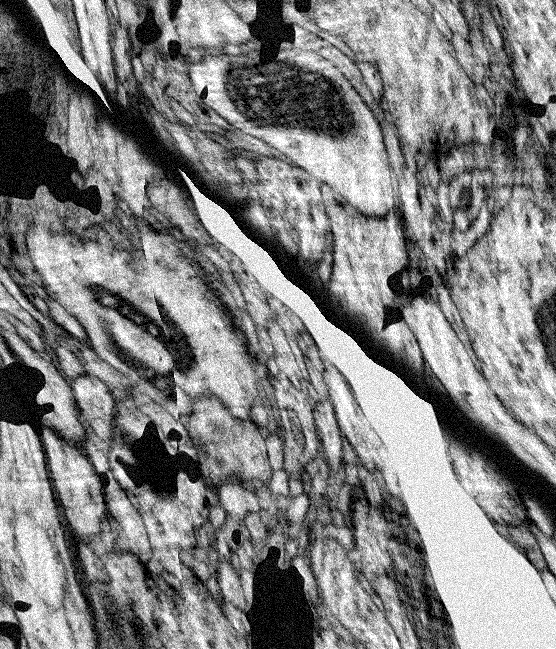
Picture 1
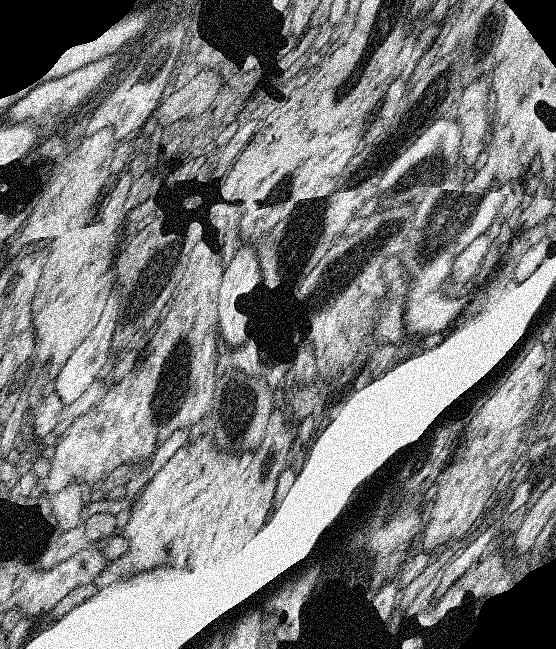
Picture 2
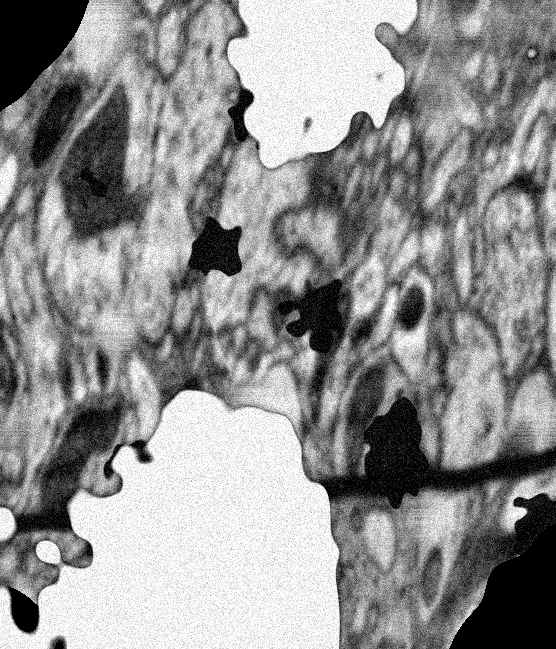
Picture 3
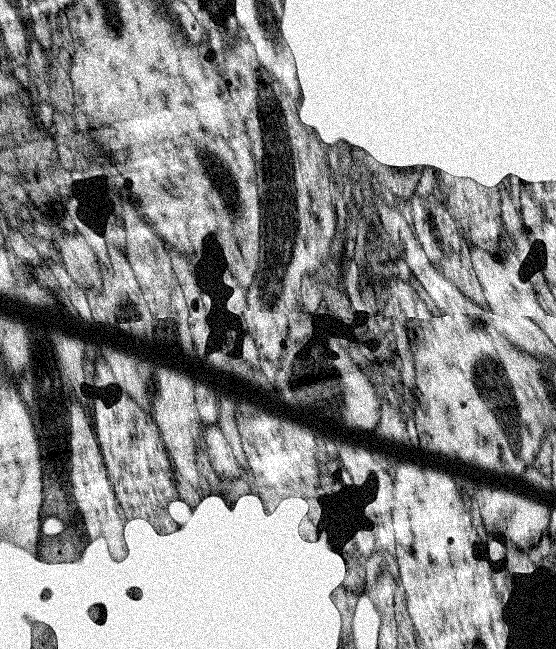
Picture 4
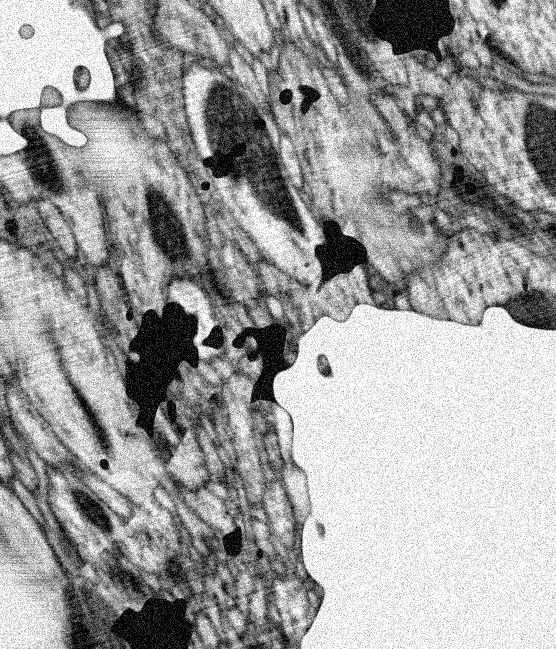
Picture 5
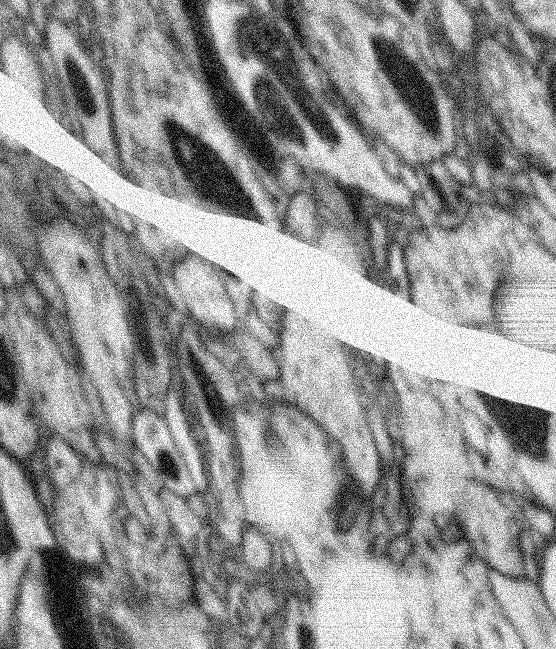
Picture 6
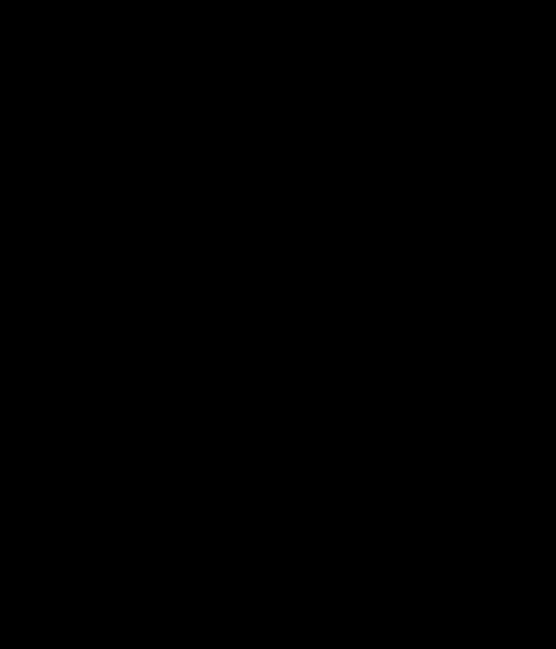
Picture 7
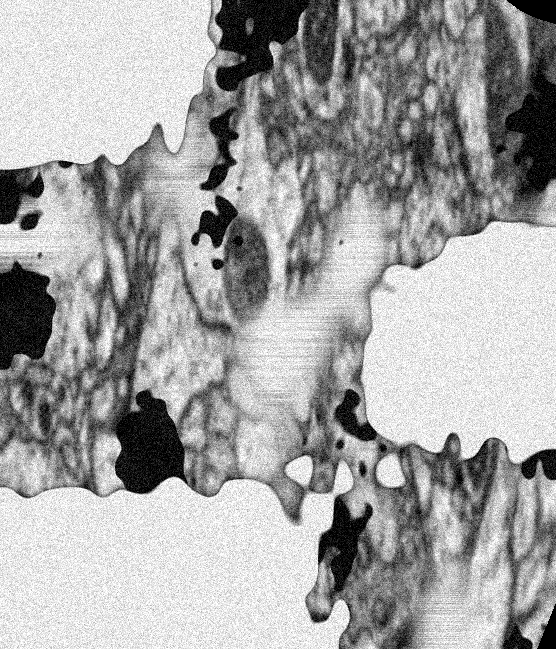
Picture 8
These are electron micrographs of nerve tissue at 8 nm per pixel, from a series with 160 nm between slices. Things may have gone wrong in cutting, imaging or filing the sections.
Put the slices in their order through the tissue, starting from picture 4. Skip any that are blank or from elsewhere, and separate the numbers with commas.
4, 2, 3, 6, 8, 5, 1

